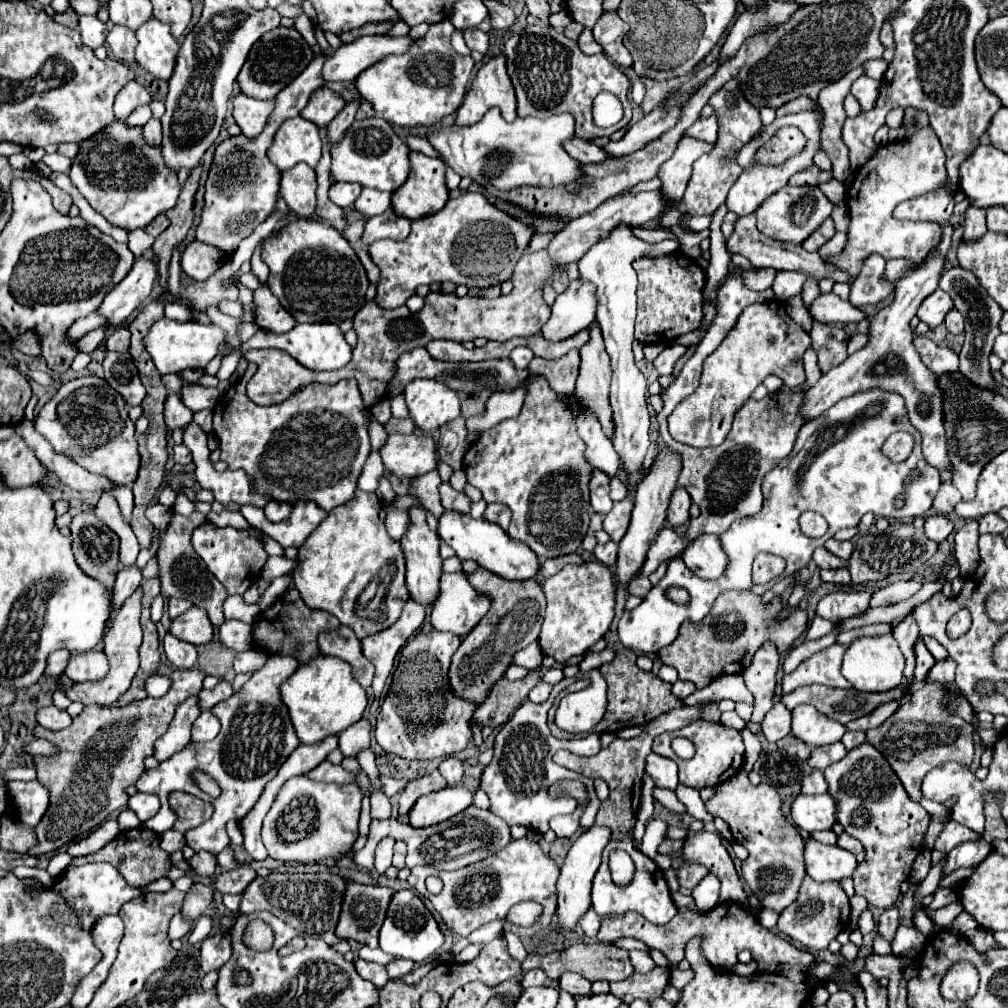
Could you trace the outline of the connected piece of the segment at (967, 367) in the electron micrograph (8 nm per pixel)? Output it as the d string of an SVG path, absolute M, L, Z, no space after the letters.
M959 266L949 268L941 276L939 288L945 290L953 298L955 308L965 316L965 342L963 342L963 350L959 354L959 358L961 358L959 372L965 374L965 378L969 378L969 382L973 382L975 386L985 386L985 390L997 390L995 378L993 378L989 362L987 362L993 342L997 338L997 302L985 290L981 290L981 286L973 274L969 274L967 270L963 270Z

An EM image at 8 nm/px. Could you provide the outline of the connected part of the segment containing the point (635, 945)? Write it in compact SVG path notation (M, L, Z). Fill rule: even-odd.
M623 938L621 940L613 942L612 944L617 946L618 948L623 948L628 951L636 949L645 952L645 954L651 954L651 948L649 948L649 946L632 938Z

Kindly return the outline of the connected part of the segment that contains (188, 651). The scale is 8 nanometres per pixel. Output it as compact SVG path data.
M171 634L165 636L163 648L165 648L165 654L167 654L169 662L175 668L185 670L185 668L191 668L197 662L197 648L193 644L189 644L189 642L173 638Z

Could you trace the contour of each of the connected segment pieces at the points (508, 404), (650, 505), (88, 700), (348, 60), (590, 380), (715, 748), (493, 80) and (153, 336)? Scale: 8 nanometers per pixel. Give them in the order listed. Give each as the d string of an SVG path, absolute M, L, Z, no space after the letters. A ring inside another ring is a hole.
M527 386L517 388L513 394L505 394L505 392L491 394L485 404L485 410L466 420L467 431L483 432L497 426L499 422L503 422L507 418L515 418L519 414L526 396Z
M661 448L655 454L649 472L645 474L645 478L637 486L635 508L633 508L633 514L631 514L631 524L629 524L627 534L619 542L619 558L617 558L617 570L615 570L617 578L621 582L625 582L625 584L639 572L651 542L655 540L657 532L663 528L663 522L665 522L665 516L667 516L665 512L667 512L667 506L669 506L669 496L671 496L671 492L677 486L681 466L683 466L683 460L681 460L679 452L669 450L669 448Z
M137 588L121 606L117 618L113 620L113 628L105 636L105 654L109 658L109 672L103 680L99 682L83 682L83 684L73 684L67 690L67 696L73 702L81 702L85 706L89 704L99 704L99 706L113 706L131 686L131 680L139 668L139 654L137 648L141 646L141 626L139 626L139 616L141 616L141 590Z
M361 36L351 44L343 44L339 50L331 54L331 58L325 62L323 78L325 82L343 82L353 80L361 70L367 70L373 66L373 62L381 62L385 56L397 56L405 54L409 48L417 44L417 38L413 36Z
M593 322L589 332L589 342L579 352L581 352L581 370L579 370L575 394L593 408L605 434L611 436L613 434L611 406L609 406L611 366L609 366L609 356L605 352L605 342L601 338L601 328L597 326L597 322Z
M697 720L697 722L691 722L689 726L677 730L677 732L665 732L661 736L657 736L653 740L653 752L661 754L661 756L667 756L671 760L677 762L679 766L679 782L685 784L685 786L693 786L697 790L705 788L705 786L719 786L721 782L733 778L733 774L737 774L737 770L741 768L743 764L743 752L745 752L745 746L743 746L743 740L739 736L737 730L733 728L727 728L723 726L721 722L707 722L707 720ZM675 736L683 736L683 738L689 738L697 752L691 760L681 760L679 756L675 756L675 752L671 750L671 740Z
M497 56L481 66L471 84L471 90L467 92L461 108L457 110L455 124L471 126L495 106L501 110L505 120L517 118L515 90L505 70L505 56Z
M161 318L157 320L149 334L145 336L145 346L159 370L159 374L169 374L169 372L181 372L181 370L197 370L197 368L205 368L213 356L217 354L217 346L219 342L225 340L225 334L221 328L217 328L215 324L199 324L199 322L175 322L169 318Z

